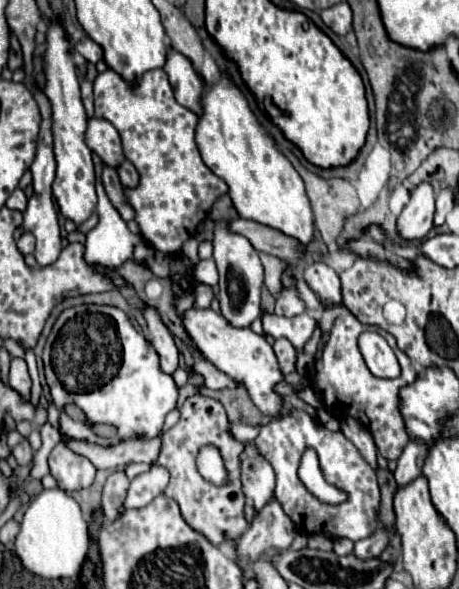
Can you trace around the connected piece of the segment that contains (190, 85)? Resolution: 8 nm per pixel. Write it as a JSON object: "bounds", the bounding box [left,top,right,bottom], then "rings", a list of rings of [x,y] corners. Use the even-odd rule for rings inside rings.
{"bounds":[163,48,203,114],"rings":[[[171,48],[163,70],[169,76],[177,102],[183,104],[185,108],[201,114],[199,96],[203,94],[203,78],[195,72],[191,60],[187,60],[187,56],[183,56],[181,52],[175,52]]]}

